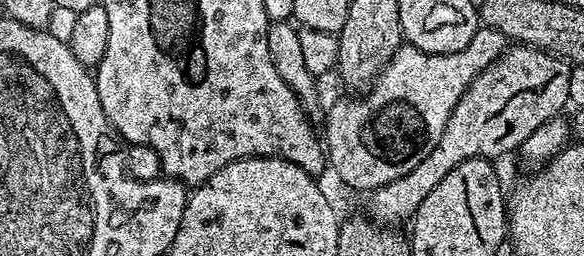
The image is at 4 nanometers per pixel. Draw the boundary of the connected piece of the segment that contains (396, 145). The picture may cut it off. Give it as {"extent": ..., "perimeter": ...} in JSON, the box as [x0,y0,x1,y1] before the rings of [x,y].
{"extent":[322,26,505,194],"perimeter":[[[485,26],[477,27],[474,38],[461,52],[428,54],[413,44],[401,46],[393,54],[392,60],[381,69],[371,87],[363,93],[365,96],[361,100],[340,100],[329,108],[327,105],[322,140],[326,145],[327,163],[336,171],[337,178],[346,187],[368,194],[373,188],[380,188],[410,174],[410,170],[414,170],[414,166],[418,166],[418,162],[422,162],[422,158],[426,158],[434,146],[438,146],[438,138],[442,138],[454,106],[458,106],[462,94],[466,94],[476,75],[489,68],[504,53],[505,47],[505,36],[499,30]]]}

